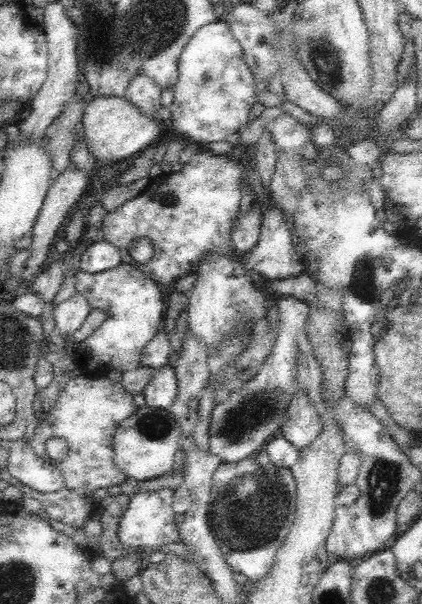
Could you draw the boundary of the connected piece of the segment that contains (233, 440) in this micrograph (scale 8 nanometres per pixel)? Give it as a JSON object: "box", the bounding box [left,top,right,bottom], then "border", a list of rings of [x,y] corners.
{"box":[209,296,308,463],"border":[[[289,296],[276,302],[278,312],[280,312],[280,331],[278,331],[278,339],[276,345],[272,347],[270,355],[263,361],[260,371],[246,381],[240,388],[234,389],[232,393],[226,395],[226,401],[218,403],[210,413],[209,434],[209,452],[217,455],[224,463],[234,463],[250,456],[258,456],[254,451],[258,452],[260,447],[265,447],[266,441],[273,440],[279,434],[282,424],[287,419],[286,410],[291,400],[291,395],[300,387],[300,383],[295,377],[295,369],[297,366],[296,356],[298,346],[296,336],[307,320],[308,305],[304,301]]]}

